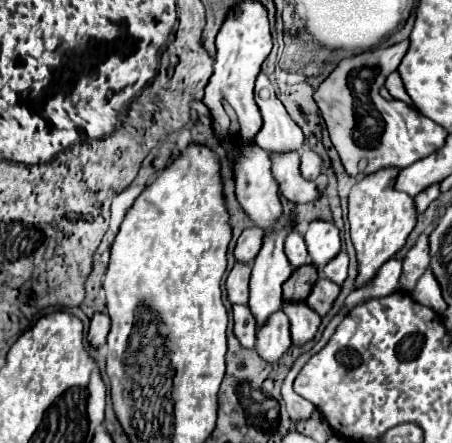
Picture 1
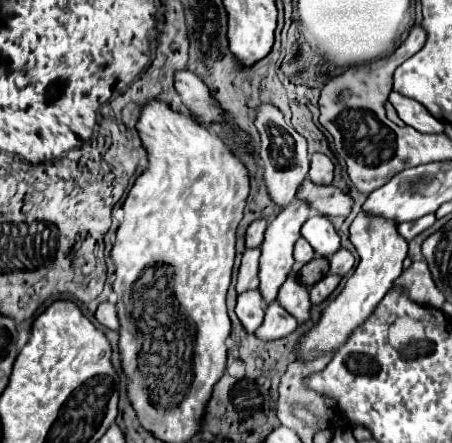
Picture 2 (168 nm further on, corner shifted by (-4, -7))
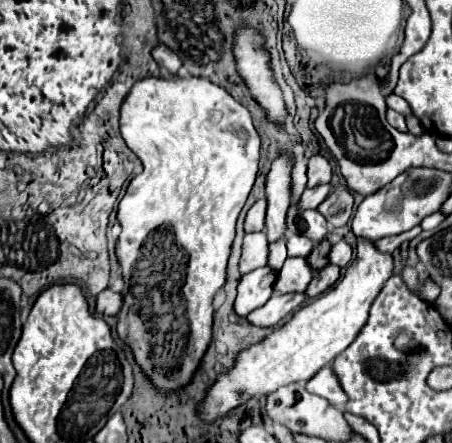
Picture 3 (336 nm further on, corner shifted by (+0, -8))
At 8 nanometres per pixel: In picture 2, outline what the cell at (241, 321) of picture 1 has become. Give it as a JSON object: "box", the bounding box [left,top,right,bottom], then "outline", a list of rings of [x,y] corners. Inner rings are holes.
{"box":[235,289,265,333],"outline":[[[259,289],[257,291],[245,291],[237,297],[235,313],[237,313],[239,321],[243,323],[243,327],[247,329],[247,333],[255,333],[255,329],[261,325],[263,311],[265,311],[265,301],[261,299]]]}

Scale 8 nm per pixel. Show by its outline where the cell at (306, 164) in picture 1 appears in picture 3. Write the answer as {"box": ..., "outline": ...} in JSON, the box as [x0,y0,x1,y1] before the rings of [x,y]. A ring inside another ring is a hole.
{"box":[307,154,331,188],"outline":[[[315,154],[309,158],[309,168],[307,168],[307,188],[313,188],[313,186],[319,186],[319,184],[329,184],[331,182],[331,164],[325,156],[321,154]]]}

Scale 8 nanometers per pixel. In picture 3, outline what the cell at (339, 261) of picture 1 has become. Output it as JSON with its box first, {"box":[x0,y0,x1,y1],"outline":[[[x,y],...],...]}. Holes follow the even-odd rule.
{"box":[329,242,353,268],"outline":[[[339,242],[331,248],[329,252],[329,262],[339,266],[339,268],[345,268],[349,262],[351,262],[351,256],[353,256],[353,250],[347,242]]]}

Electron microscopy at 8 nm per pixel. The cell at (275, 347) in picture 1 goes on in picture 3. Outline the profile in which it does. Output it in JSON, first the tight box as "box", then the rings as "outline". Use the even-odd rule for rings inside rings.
{"box":[247,294,305,328],"outline":[[[273,294],[265,306],[253,310],[247,320],[257,328],[271,328],[279,324],[291,310],[305,300],[305,294]]]}

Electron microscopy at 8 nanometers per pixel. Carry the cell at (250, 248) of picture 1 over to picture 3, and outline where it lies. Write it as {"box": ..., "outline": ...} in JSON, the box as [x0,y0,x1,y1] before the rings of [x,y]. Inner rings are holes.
{"box":[245,198,267,234],"outline":[[[263,198],[263,200],[255,202],[251,206],[251,210],[247,212],[247,218],[245,218],[245,232],[247,234],[249,232],[263,232],[263,228],[265,228],[265,206],[267,206],[267,202]]]}

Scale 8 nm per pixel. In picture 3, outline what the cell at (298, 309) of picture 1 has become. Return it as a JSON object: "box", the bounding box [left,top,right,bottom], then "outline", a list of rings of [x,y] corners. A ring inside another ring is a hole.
{"box":[273,258,313,294],"outline":[[[287,258],[281,272],[277,274],[273,290],[279,294],[305,292],[311,278],[313,278],[313,270],[309,268],[305,258]]]}

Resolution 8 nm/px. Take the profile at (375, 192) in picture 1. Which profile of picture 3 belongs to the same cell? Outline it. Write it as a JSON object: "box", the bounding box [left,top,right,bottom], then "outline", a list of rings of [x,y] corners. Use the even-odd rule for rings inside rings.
{"box":[201,236,393,420],"outline":[[[359,236],[355,260],[347,266],[343,278],[319,298],[299,308],[283,328],[269,334],[261,340],[261,344],[241,352],[235,366],[223,376],[223,380],[213,384],[213,390],[209,390],[209,396],[201,402],[201,418],[215,420],[247,398],[267,396],[285,384],[311,380],[355,340],[359,328],[367,322],[373,300],[391,276],[393,256],[389,252],[381,252],[373,240]]]}

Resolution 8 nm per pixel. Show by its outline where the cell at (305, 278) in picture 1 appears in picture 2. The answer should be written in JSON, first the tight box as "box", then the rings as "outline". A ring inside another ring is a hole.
{"box":[301,257,329,285],"outline":[[[315,257],[315,259],[311,259],[305,267],[301,267],[301,281],[305,283],[305,285],[313,285],[313,283],[317,283],[321,277],[325,277],[329,273],[329,261],[327,261],[327,257]]]}

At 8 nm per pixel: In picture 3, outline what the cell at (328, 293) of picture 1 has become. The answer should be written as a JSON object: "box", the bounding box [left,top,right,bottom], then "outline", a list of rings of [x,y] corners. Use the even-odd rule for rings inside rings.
{"box":[305,264,339,298],"outline":[[[327,264],[321,272],[315,272],[315,278],[311,280],[311,284],[307,286],[305,290],[305,296],[307,298],[315,298],[319,296],[321,292],[325,292],[329,286],[333,286],[339,278],[339,268],[333,266],[333,264]]]}

